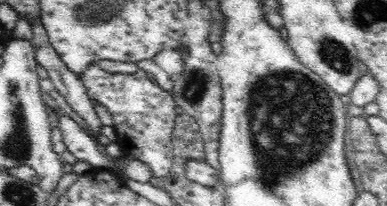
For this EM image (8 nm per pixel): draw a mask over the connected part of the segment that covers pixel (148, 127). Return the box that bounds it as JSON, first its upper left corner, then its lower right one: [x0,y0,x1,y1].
[81,65,176,177]

